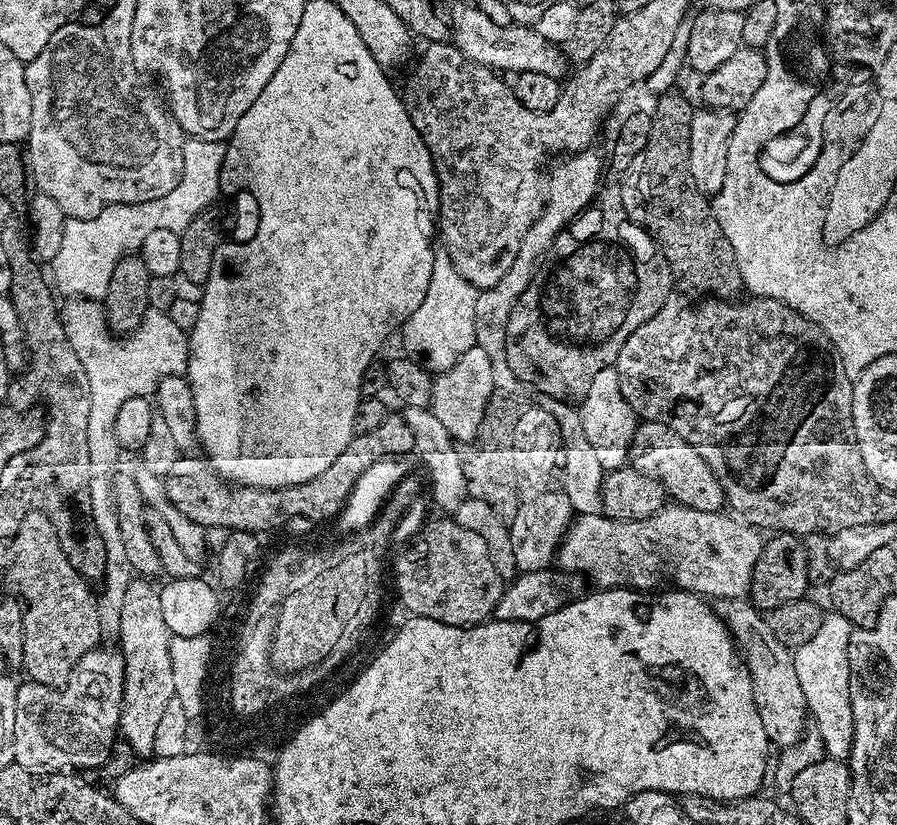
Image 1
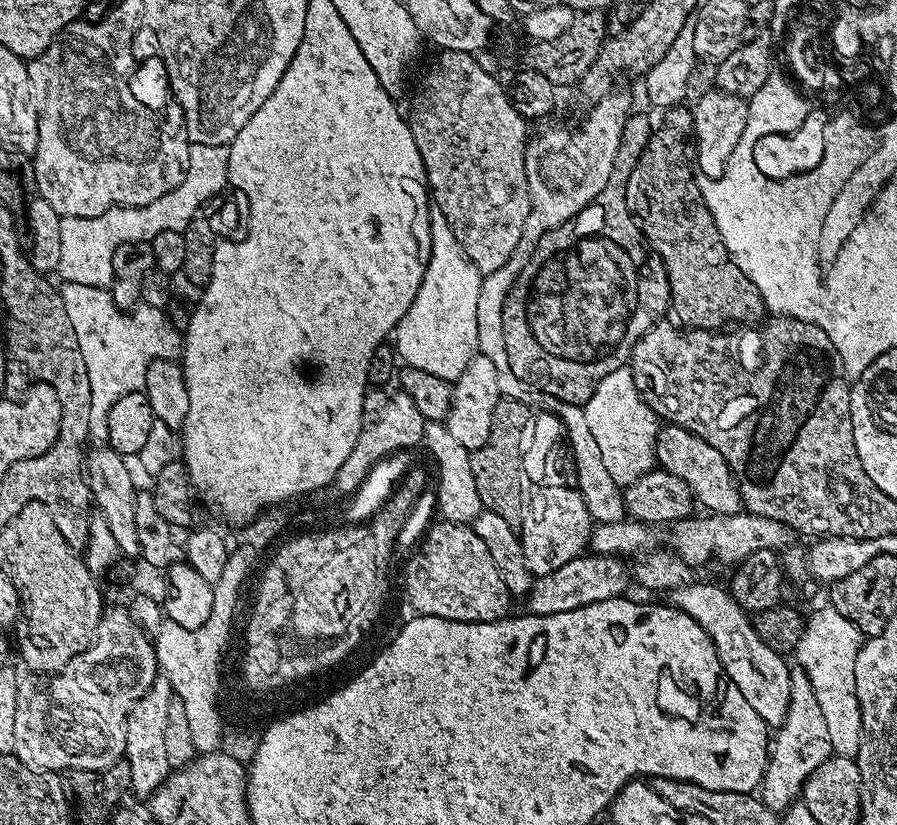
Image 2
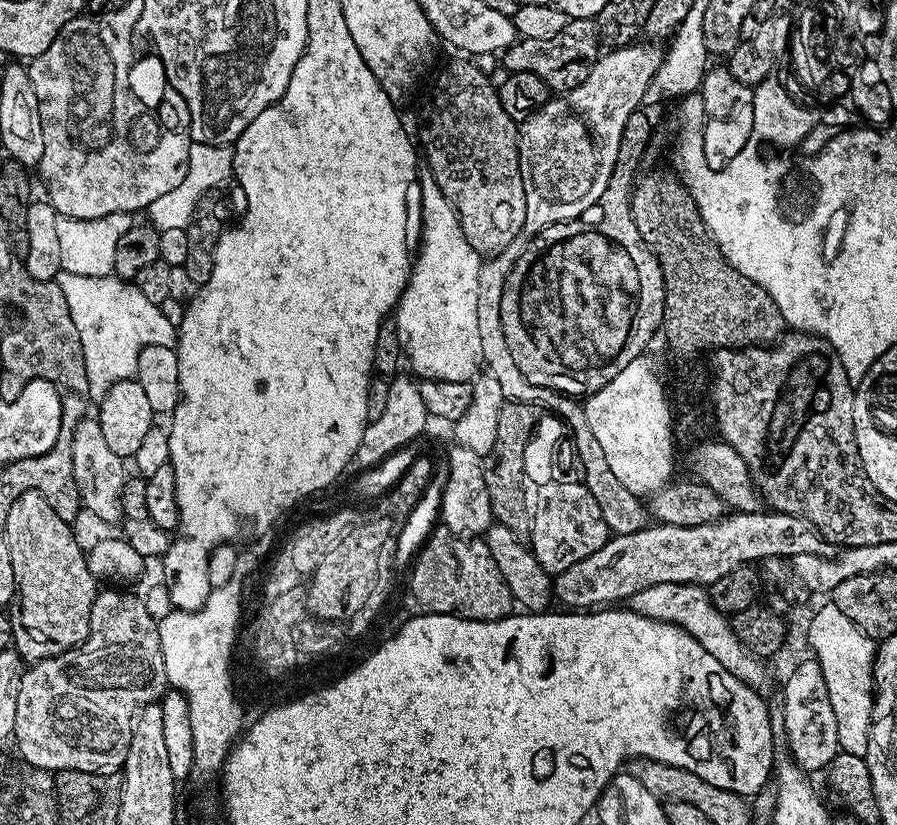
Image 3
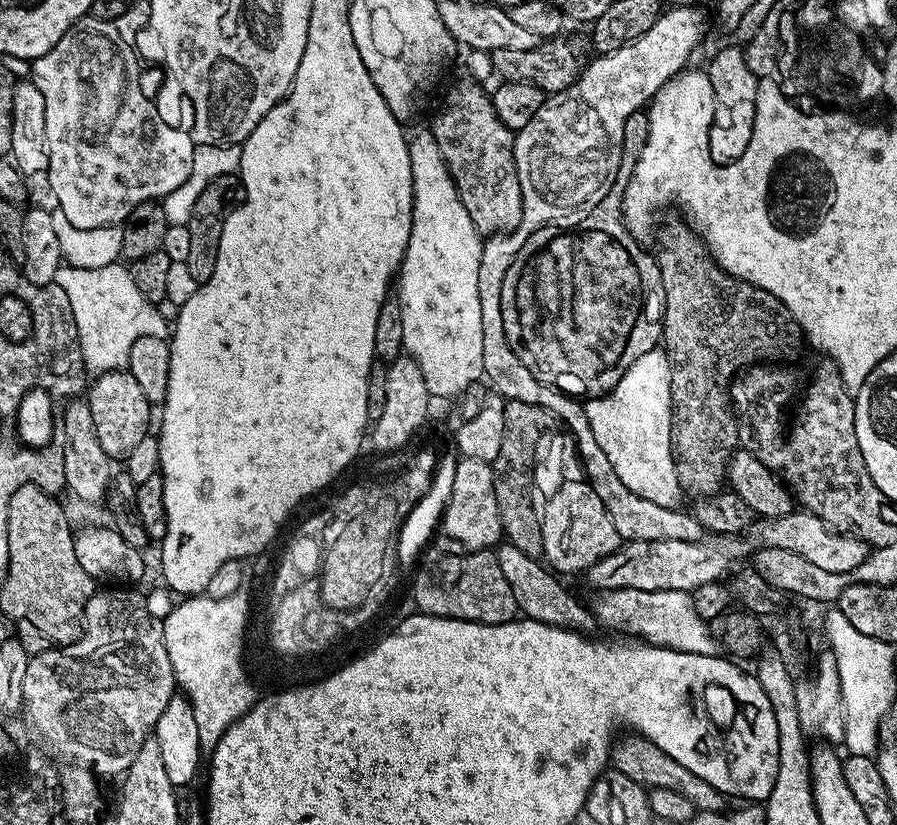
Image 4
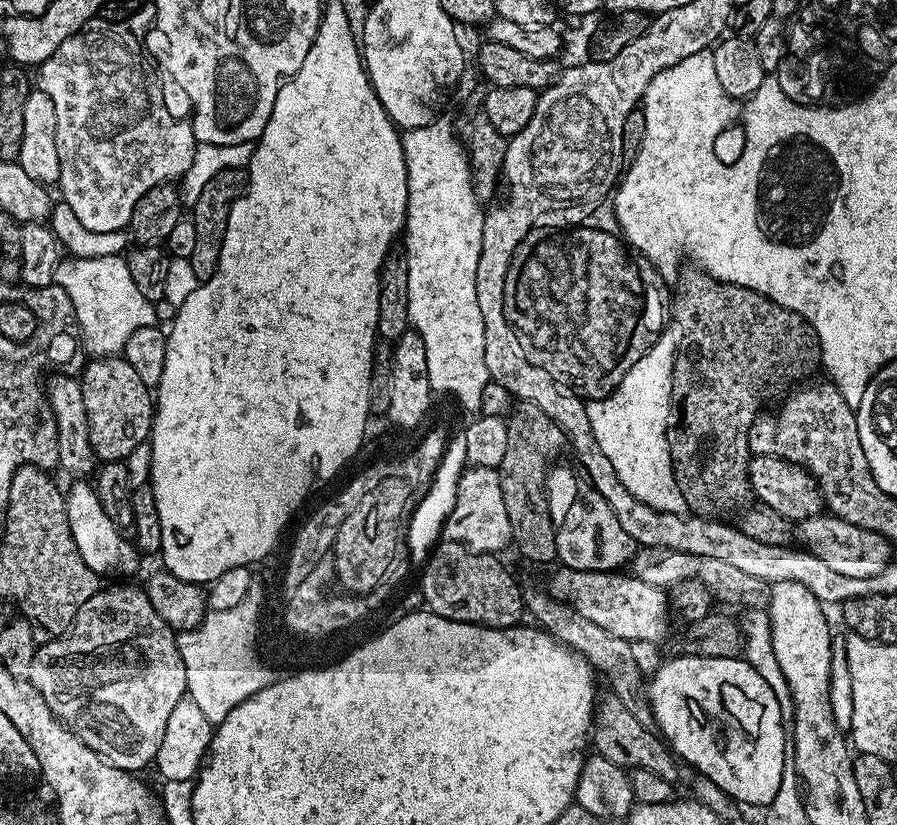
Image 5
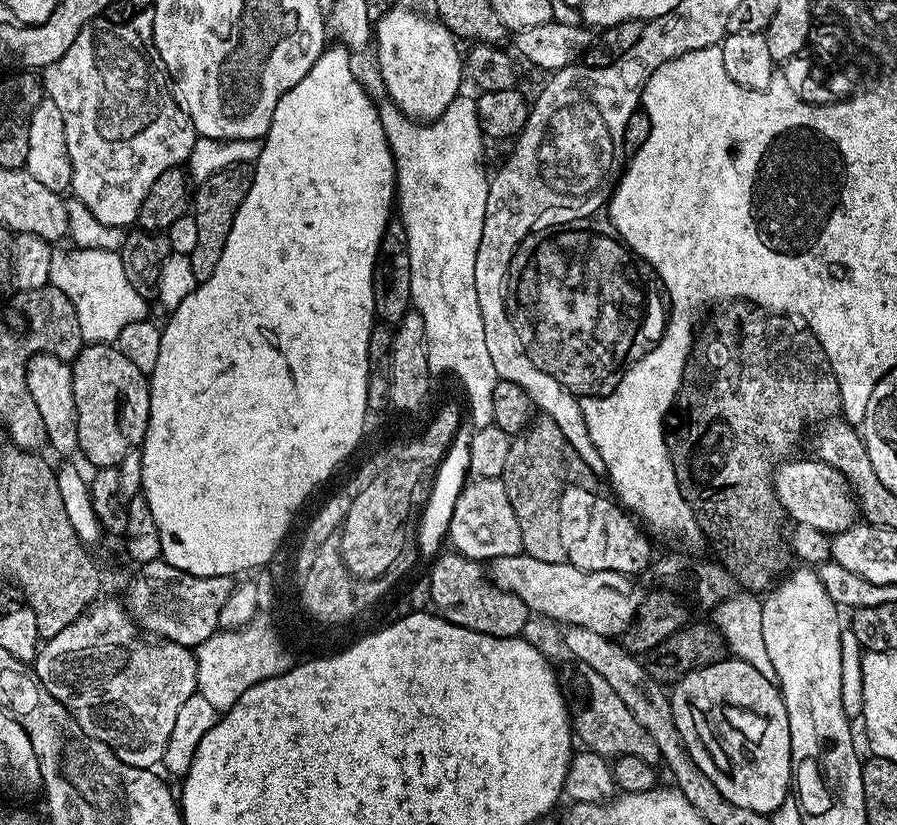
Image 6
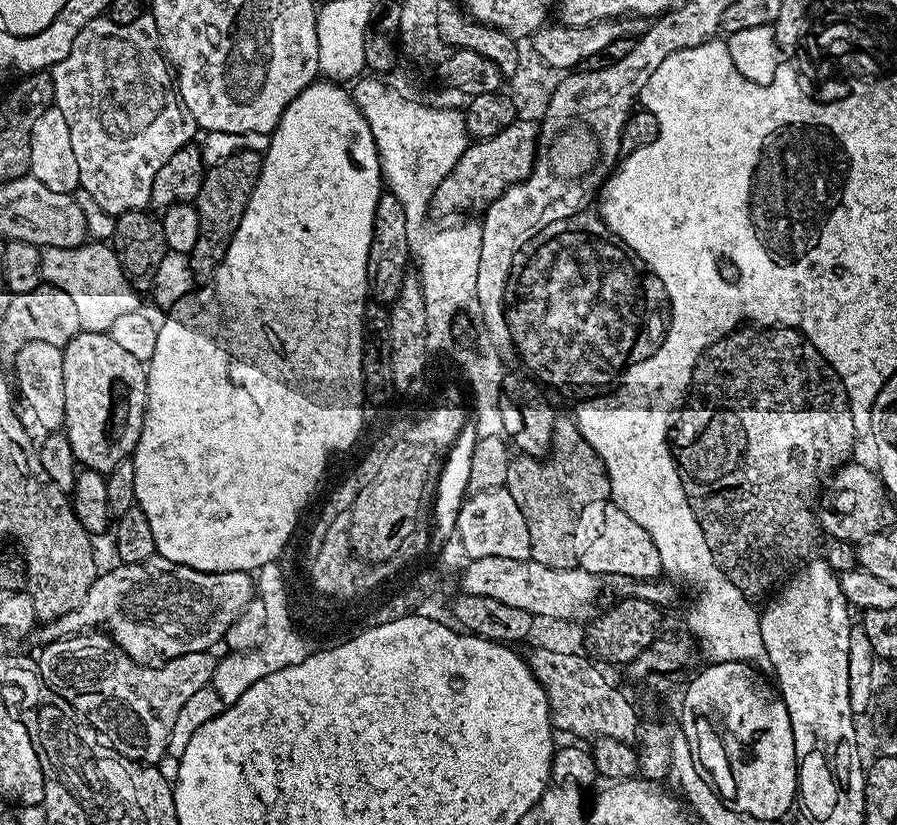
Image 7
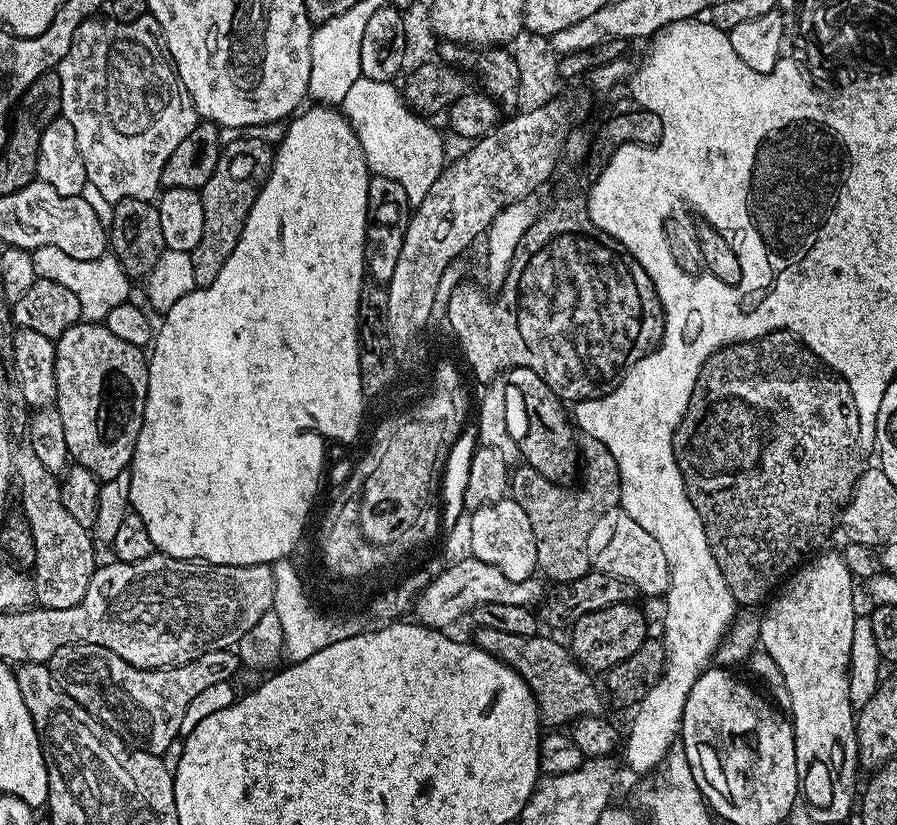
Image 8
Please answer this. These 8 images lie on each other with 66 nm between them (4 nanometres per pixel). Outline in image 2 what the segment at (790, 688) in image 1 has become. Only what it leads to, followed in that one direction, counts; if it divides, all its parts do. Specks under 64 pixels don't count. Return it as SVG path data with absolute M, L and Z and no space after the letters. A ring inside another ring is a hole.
M685 582L677 584L667 593L667 603L672 607L690 614L694 622L706 630L706 634L712 640L720 665L724 668L724 674L731 680L738 690L754 706L754 714L762 718L762 722L769 729L776 730L787 718L787 710L790 707L790 684L792 668L787 664L781 653L775 652L758 634L753 617L734 602L734 598L728 592L727 587L716 584L692 584Z

